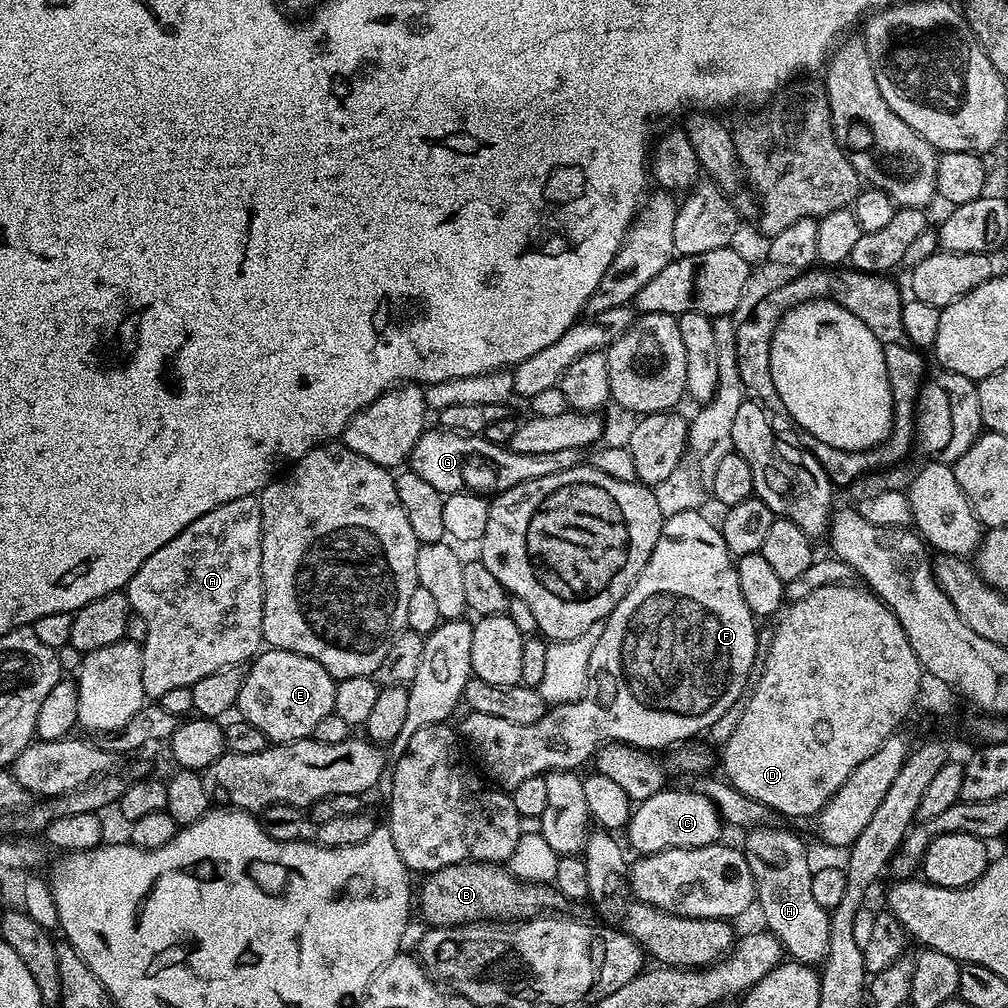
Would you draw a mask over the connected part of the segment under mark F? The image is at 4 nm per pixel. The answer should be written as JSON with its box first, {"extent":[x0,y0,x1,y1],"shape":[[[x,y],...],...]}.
{"extent":[458,510,758,790],"shape":[[[697,510],[674,514],[665,519],[658,542],[654,546],[646,566],[638,574],[638,578],[630,586],[630,590],[622,598],[622,602],[618,602],[618,606],[614,606],[614,610],[608,615],[607,620],[603,621],[602,638],[598,638],[598,643],[596,643],[594,650],[590,653],[590,670],[588,671],[588,690],[586,696],[589,702],[591,700],[594,704],[588,704],[589,702],[553,704],[547,709],[545,715],[536,724],[532,725],[518,725],[510,722],[509,719],[473,711],[469,711],[467,713],[468,717],[461,724],[458,724],[459,735],[466,741],[471,755],[478,761],[479,767],[483,769],[487,779],[493,785],[499,786],[504,790],[511,790],[518,787],[526,778],[544,776],[549,772],[580,770],[580,767],[587,760],[589,763],[595,757],[598,745],[605,738],[611,738],[618,744],[629,744],[635,748],[645,750],[657,750],[656,748],[668,750],[673,746],[680,746],[685,742],[695,741],[699,737],[696,736],[699,732],[707,733],[714,726],[714,722],[718,722],[718,718],[722,718],[722,714],[726,714],[726,710],[730,710],[730,706],[738,703],[741,699],[739,696],[742,695],[741,697],[743,697],[745,695],[746,689],[753,679],[754,669],[758,664],[758,620],[757,617],[753,616],[750,606],[746,606],[746,602],[742,598],[742,589],[738,586],[736,560],[730,554],[730,550],[722,538],[719,527],[715,523],[711,524],[703,516],[704,514],[703,511]]]}

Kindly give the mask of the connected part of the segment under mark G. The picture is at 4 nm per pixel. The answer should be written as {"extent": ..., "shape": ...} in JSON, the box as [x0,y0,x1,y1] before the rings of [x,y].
{"extent":[410,430,586,497],"shape":[[[426,430],[418,438],[410,457],[410,471],[430,482],[430,486],[444,493],[445,497],[465,489],[492,488],[496,492],[505,492],[522,482],[546,478],[546,474],[581,467],[586,460],[583,448],[554,450],[554,454],[518,454],[510,446],[485,440],[483,435],[466,436],[463,432],[435,431]]]}

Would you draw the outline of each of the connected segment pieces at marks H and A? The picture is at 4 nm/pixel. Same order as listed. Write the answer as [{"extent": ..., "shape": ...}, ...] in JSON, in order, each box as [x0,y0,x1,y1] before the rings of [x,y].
[{"extent":[742,828,830,965],"shape":[[[754,828],[747,833],[742,851],[754,874],[758,909],[764,915],[763,927],[780,939],[785,953],[795,963],[823,965],[830,946],[829,909],[818,906],[810,882],[813,865],[808,865],[808,852],[792,832],[779,828]]]},{"extent":[126,496,264,698],"shape":[[[256,496],[234,498],[234,502],[220,504],[214,510],[202,514],[202,518],[190,522],[190,526],[186,526],[186,530],[182,530],[182,534],[170,538],[170,542],[166,542],[166,546],[162,546],[162,550],[154,550],[154,554],[150,554],[150,558],[146,558],[146,562],[142,562],[142,566],[138,566],[134,578],[130,578],[126,595],[129,609],[138,613],[142,622],[146,622],[146,638],[140,649],[142,654],[142,686],[144,687],[145,697],[159,698],[170,690],[191,688],[194,682],[206,678],[206,674],[214,674],[214,670],[222,670],[226,666],[251,661],[261,651],[264,644],[264,635],[262,634],[262,610],[264,609],[262,510],[260,509],[259,499]]]}]

